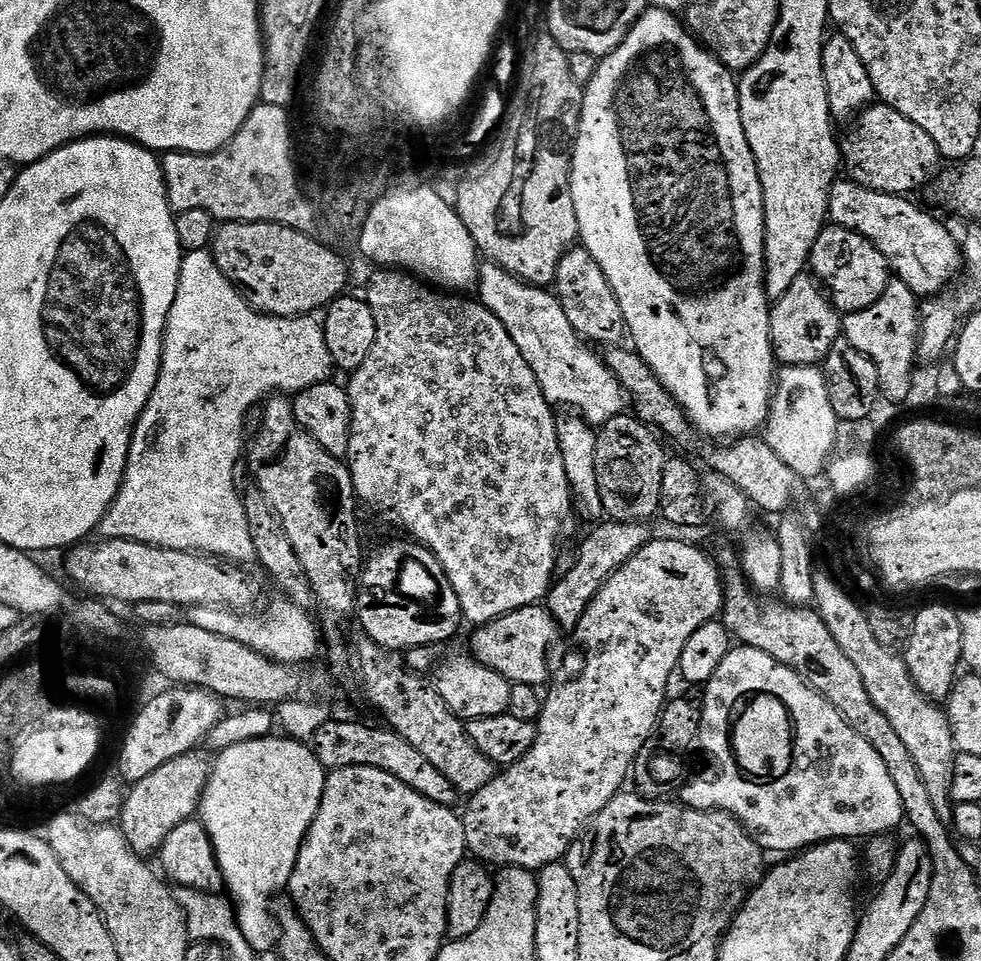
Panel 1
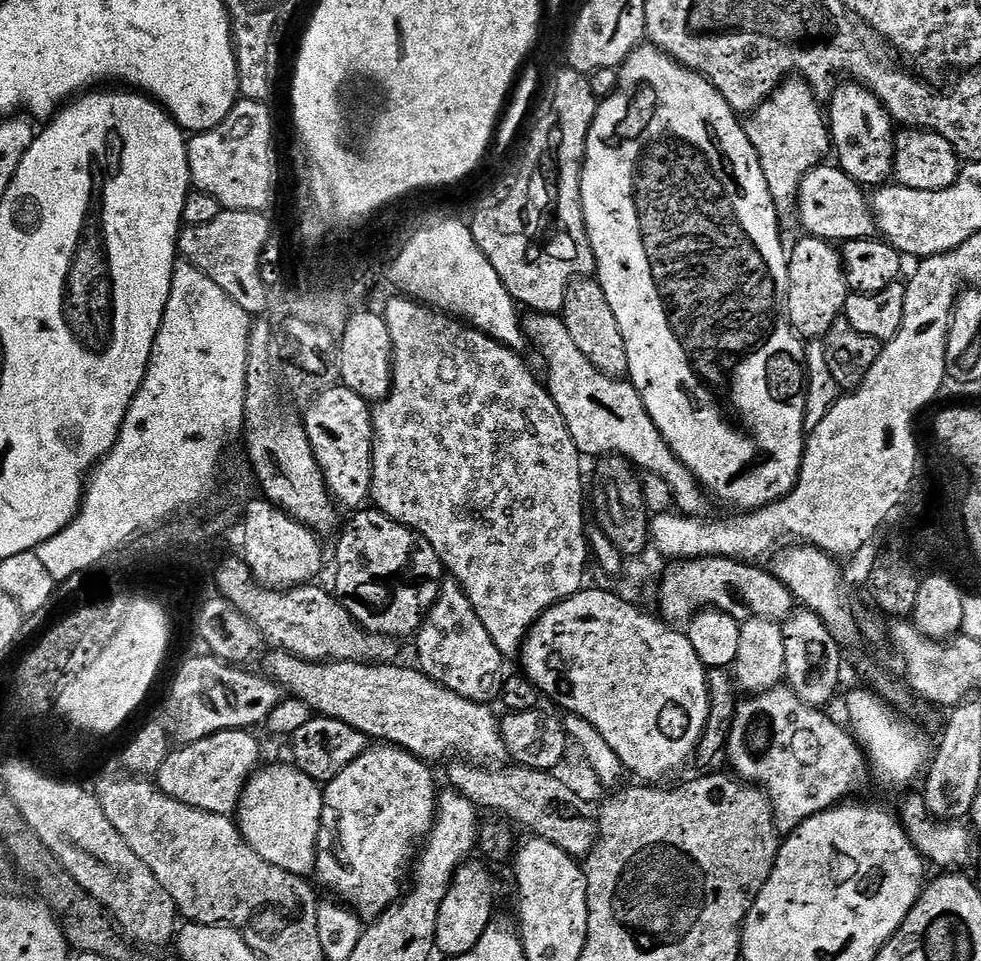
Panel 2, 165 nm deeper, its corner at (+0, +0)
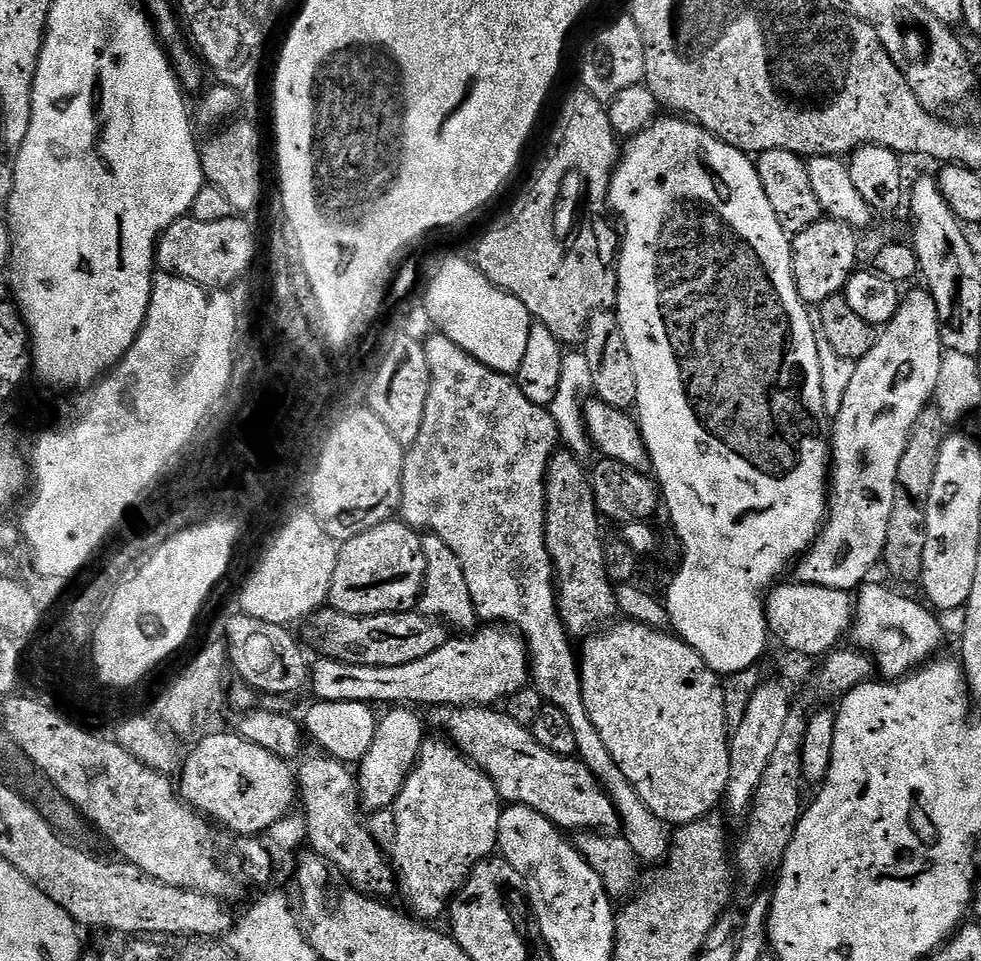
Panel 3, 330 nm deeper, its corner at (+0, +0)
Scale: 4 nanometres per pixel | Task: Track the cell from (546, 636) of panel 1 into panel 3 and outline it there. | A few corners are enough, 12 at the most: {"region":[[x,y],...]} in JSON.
{"region":[[668,630],[587,637],[590,722],[669,826],[730,782],[721,677]]}

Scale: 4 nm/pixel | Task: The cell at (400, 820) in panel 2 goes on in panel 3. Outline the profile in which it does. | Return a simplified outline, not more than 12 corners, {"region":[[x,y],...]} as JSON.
{"region":[[411,707],[376,721],[355,773],[359,803],[396,803],[426,739]]}

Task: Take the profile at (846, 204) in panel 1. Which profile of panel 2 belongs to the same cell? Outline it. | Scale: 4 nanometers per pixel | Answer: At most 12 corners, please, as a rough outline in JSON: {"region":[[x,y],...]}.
{"region":[[828,162],[800,186],[798,224],[829,242],[878,232],[865,189]]}

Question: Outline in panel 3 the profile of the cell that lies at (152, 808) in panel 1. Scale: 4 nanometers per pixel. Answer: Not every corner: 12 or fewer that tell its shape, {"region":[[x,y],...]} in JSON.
{"region":[[199,737],[178,795],[240,838],[293,811],[293,769],[246,738]]}

